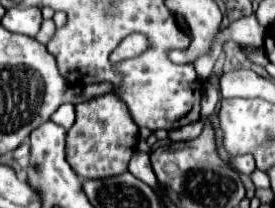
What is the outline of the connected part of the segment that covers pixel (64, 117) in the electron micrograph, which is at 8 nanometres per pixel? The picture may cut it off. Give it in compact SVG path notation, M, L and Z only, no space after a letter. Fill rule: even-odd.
M71 103L61 105L51 116L51 120L63 128L71 128L75 122L75 107Z

